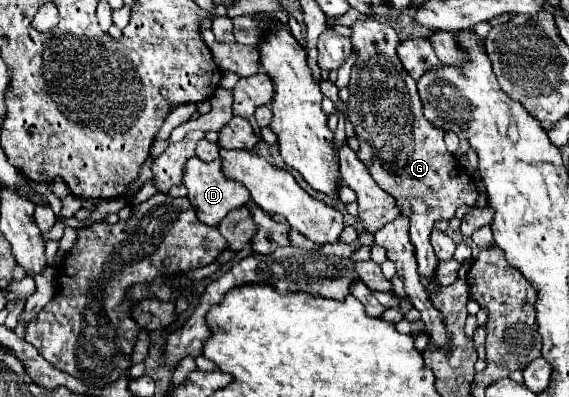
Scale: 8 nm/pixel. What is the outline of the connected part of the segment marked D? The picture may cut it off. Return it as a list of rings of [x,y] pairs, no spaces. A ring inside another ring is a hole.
[[[197,156],[189,158],[189,160],[185,162],[183,186],[189,190],[187,198],[189,198],[189,202],[193,204],[199,220],[205,222],[205,224],[209,224],[209,226],[217,226],[217,224],[227,216],[227,212],[245,206],[245,202],[249,200],[247,188],[245,188],[241,182],[231,180],[231,178],[225,176],[225,172],[223,172],[223,162],[221,162],[221,160],[203,162],[203,160],[197,158]]]

